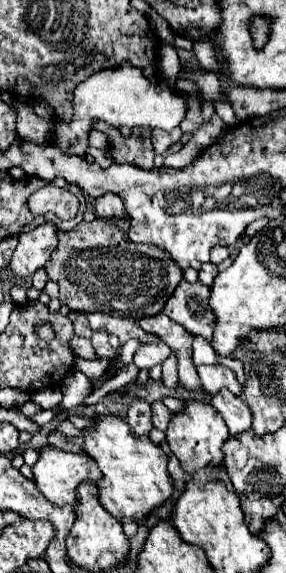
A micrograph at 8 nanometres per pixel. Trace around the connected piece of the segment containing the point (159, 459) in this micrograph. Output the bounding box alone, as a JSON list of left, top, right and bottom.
[84,416,174,522]

